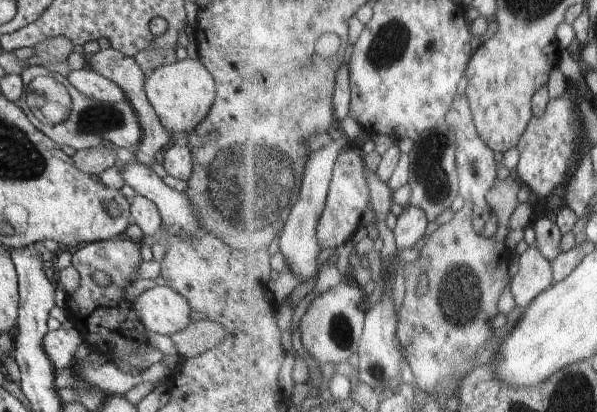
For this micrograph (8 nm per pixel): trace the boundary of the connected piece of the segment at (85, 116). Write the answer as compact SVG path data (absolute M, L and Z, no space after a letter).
M28 66L22 70L21 76L24 85L28 86L28 83L32 81L38 75L54 76L58 81L62 82L72 95L72 101L74 101L74 109L70 113L70 117L61 123L49 126L43 124L35 118L32 111L26 103L27 91L22 93L22 97L18 99L18 106L22 109L22 112L26 115L26 118L44 135L47 135L55 144L59 146L70 145L76 150L86 148L98 148L104 145L112 146L112 149L117 151L120 148L126 148L135 152L140 140L140 133L142 133L137 115L133 110L133 107L126 100L122 100L118 103L104 103L96 102L93 99L87 98L82 95L69 81L67 77L59 76L39 66Z

